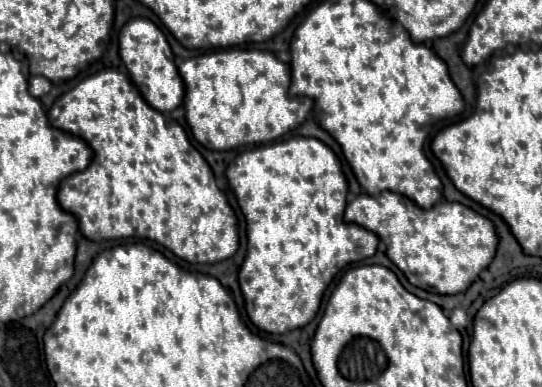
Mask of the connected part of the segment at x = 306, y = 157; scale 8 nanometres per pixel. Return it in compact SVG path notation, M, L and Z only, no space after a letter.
M291 138L245 150L227 166L225 176L247 220L247 254L239 268L239 286L249 320L269 334L303 328L319 312L321 296L335 274L347 264L373 256L379 242L373 232L343 222L347 182L337 156L315 138Z

